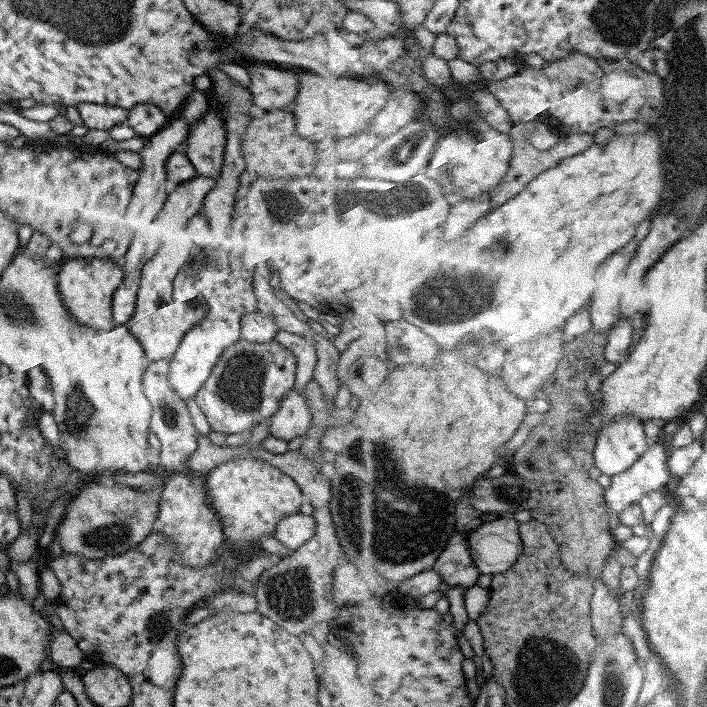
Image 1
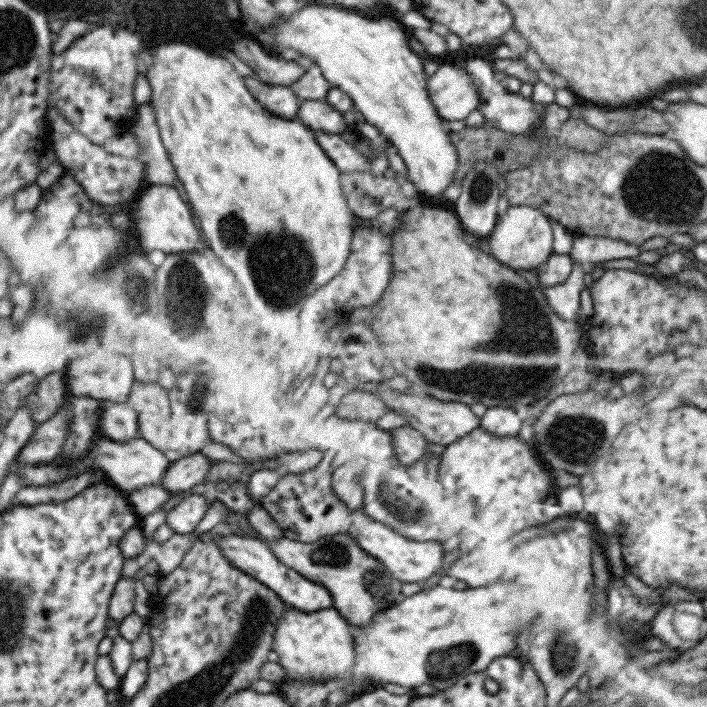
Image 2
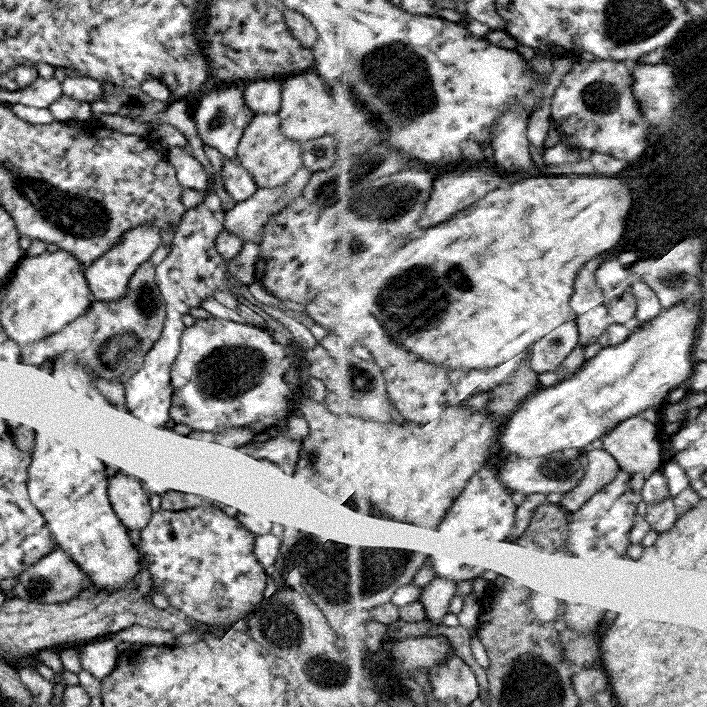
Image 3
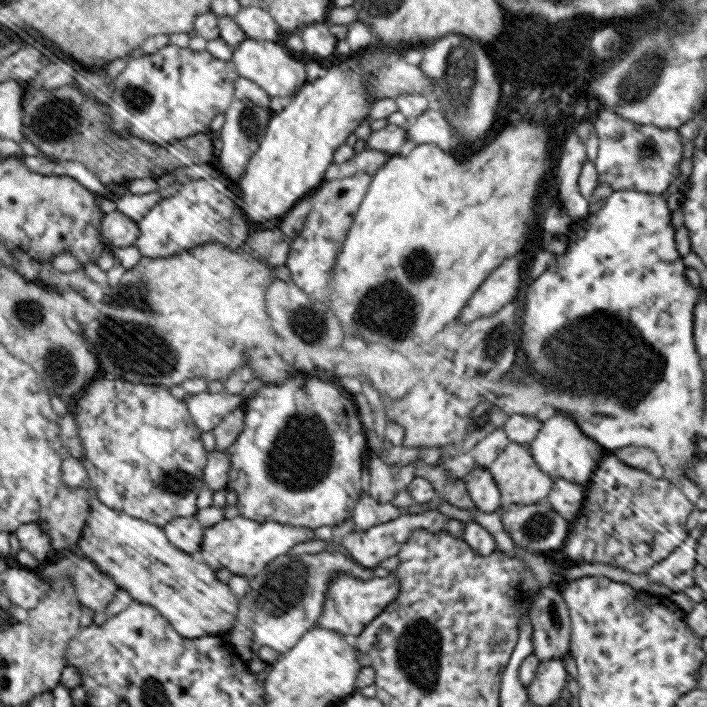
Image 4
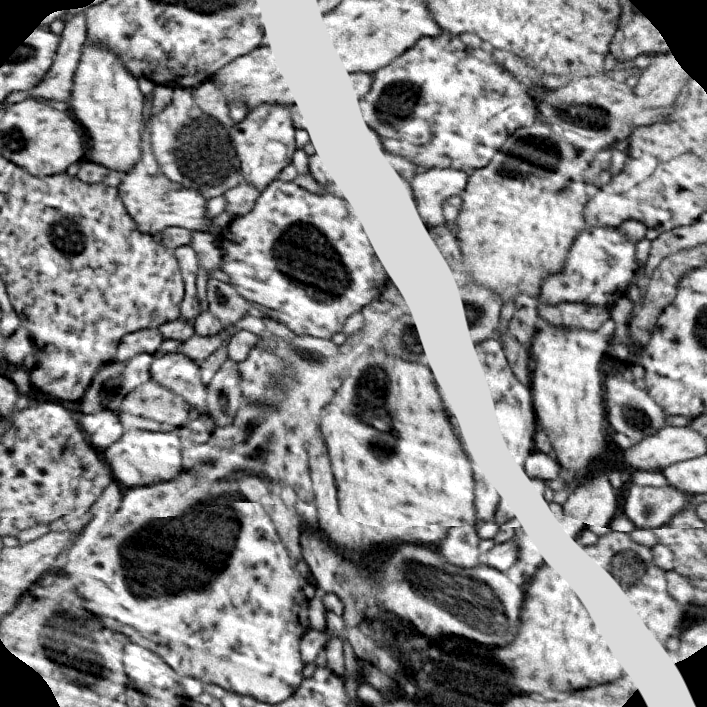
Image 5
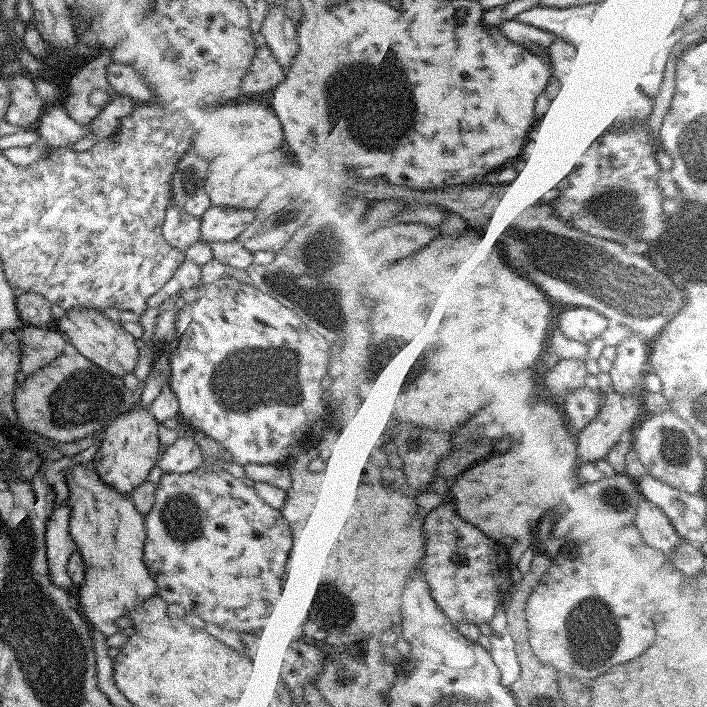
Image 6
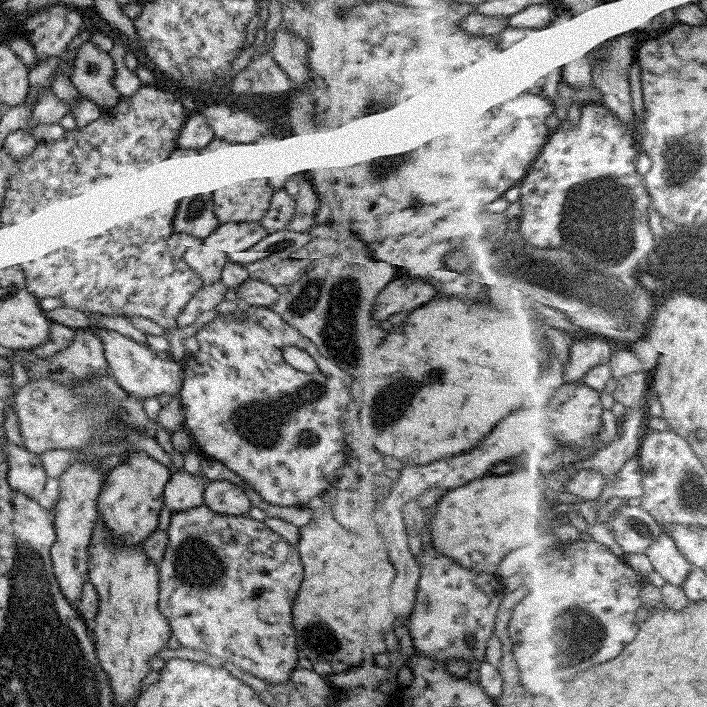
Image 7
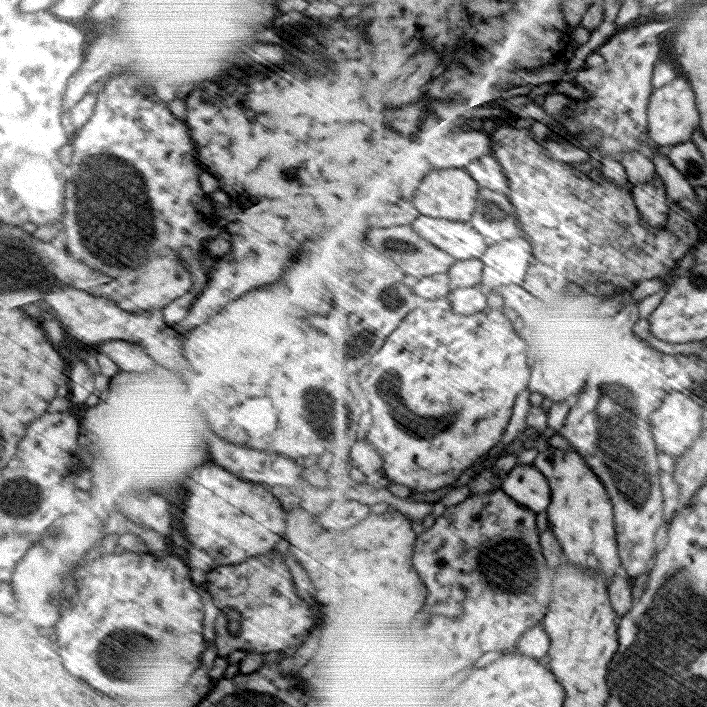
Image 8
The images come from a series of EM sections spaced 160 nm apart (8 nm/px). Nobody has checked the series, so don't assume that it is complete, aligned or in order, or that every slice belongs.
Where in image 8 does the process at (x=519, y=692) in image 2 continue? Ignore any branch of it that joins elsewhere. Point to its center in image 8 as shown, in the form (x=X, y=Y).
(x=682, y=650)

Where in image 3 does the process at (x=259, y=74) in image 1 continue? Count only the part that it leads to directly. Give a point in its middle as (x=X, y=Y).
(x=261, y=97)

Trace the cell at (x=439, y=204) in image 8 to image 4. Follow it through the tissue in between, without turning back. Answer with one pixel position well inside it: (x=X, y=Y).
(x=520, y=482)

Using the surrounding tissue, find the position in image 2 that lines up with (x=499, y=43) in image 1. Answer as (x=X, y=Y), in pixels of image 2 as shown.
(x=19, y=164)

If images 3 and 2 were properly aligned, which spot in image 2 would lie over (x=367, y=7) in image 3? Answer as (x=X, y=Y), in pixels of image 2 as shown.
(x=12, y=323)

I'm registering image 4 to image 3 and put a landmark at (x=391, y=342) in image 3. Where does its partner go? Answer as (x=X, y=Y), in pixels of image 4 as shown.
(x=362, y=312)

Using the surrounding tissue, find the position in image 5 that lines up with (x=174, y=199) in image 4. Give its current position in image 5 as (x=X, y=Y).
(x=617, y=292)

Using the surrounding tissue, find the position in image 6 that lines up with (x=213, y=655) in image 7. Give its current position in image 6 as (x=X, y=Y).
(x=197, y=622)

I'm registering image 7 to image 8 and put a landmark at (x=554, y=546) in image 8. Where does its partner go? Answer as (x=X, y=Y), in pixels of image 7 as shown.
(x=150, y=557)

